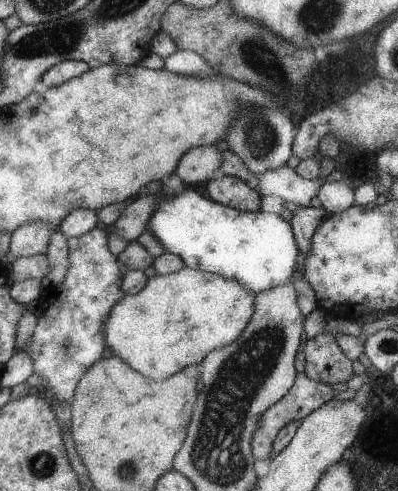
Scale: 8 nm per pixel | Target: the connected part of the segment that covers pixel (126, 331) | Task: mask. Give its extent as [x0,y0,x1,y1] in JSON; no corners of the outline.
[107,266,256,380]

